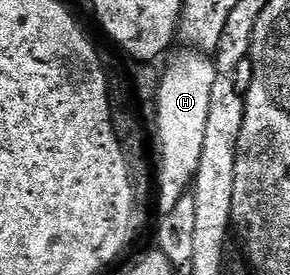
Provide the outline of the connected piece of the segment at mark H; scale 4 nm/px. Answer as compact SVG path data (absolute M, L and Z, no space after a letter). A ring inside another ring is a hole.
M197 50L183 51L183 56L174 60L167 72L161 73L158 82L158 152L162 157L156 160L156 184L158 180L159 213L172 210L180 198L191 191L194 175L200 166L200 154L204 151L204 125L208 122L208 101L212 94L212 81L216 78L213 59Z

